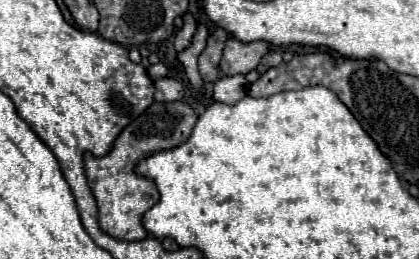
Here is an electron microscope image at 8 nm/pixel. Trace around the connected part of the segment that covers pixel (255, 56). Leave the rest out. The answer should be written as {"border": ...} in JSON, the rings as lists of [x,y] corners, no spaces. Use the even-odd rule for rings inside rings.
{"border":[[[232,36],[228,38],[224,46],[224,54],[220,60],[220,70],[226,76],[236,76],[236,74],[248,74],[258,66],[262,56],[268,54],[268,44],[266,42],[250,42],[242,44],[240,40],[234,40]]]}

